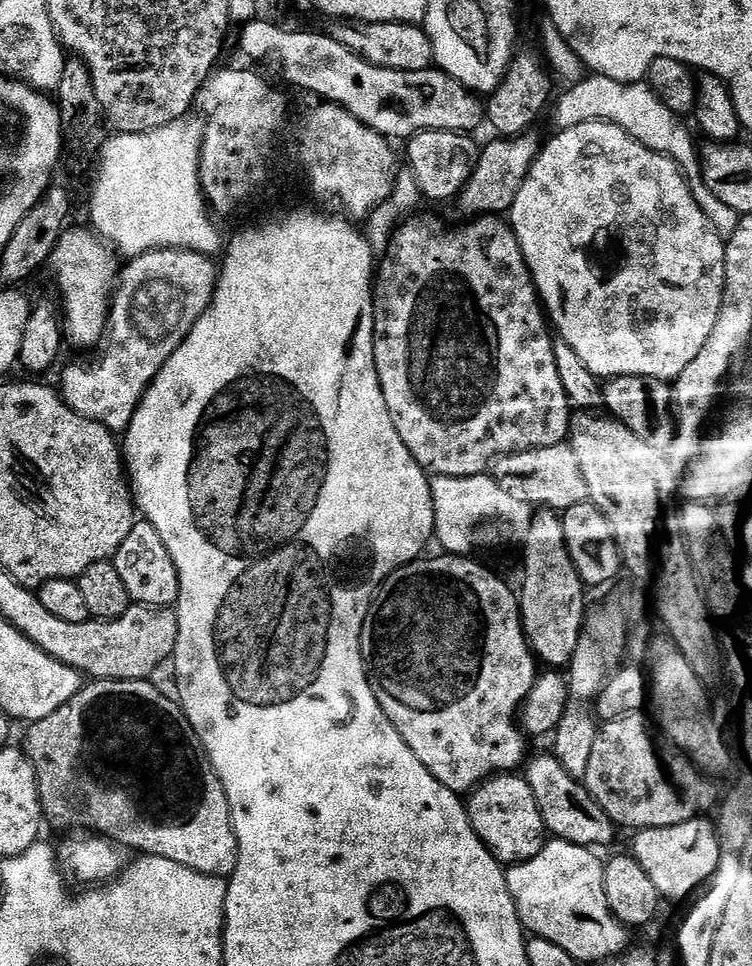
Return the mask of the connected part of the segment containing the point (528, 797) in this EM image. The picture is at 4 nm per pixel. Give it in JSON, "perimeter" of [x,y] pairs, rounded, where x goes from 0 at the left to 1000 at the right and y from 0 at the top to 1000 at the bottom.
{"perimeter":[[[656,802],[644,807],[620,828],[622,850],[649,881],[665,892],[690,891],[719,869],[718,861],[725,860],[701,806],[695,802],[686,802]]]}

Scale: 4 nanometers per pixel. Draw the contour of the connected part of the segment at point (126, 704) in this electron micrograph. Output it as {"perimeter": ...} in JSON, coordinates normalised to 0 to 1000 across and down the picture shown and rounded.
{"perimeter":[[[201,703],[190,704],[130,704],[113,707],[93,727],[88,727],[72,739],[47,746],[41,751],[43,758],[53,766],[43,766],[35,771],[37,786],[48,798],[49,818],[53,826],[53,839],[60,850],[64,849],[74,857],[85,859],[126,859],[137,863],[156,875],[166,874],[170,878],[182,878],[182,883],[210,888],[226,888],[226,892],[237,892],[253,901],[263,901],[275,907],[302,909],[309,905],[314,894],[314,864],[309,858],[309,844],[303,842],[303,828],[298,824],[298,815],[293,811],[277,813],[278,800],[266,796],[269,783],[258,769],[257,759],[245,743],[245,735],[233,724],[229,725],[213,712],[202,709]]]}

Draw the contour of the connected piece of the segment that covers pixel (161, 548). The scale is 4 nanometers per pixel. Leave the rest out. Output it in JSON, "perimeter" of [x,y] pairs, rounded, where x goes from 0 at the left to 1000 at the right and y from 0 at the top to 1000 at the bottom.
{"perimeter":[[[186,536],[177,541],[174,549],[162,557],[148,582],[162,598],[162,607],[168,607],[172,622],[205,629],[233,626],[239,607],[234,587],[226,578],[226,569],[221,569],[210,549],[205,549],[198,538]]]}

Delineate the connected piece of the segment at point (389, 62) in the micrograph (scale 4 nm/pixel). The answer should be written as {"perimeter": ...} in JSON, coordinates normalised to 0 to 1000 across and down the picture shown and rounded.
{"perimeter":[[[441,19],[435,22],[434,32],[444,43],[452,43],[473,58],[504,70],[523,70],[531,75],[549,75],[576,65],[574,55],[563,28],[553,25],[529,25],[525,21],[460,21]]]}

